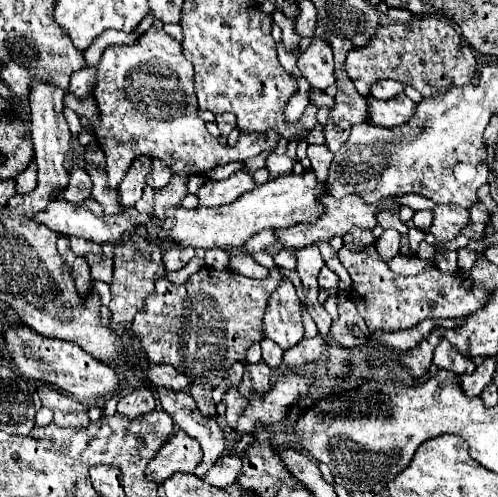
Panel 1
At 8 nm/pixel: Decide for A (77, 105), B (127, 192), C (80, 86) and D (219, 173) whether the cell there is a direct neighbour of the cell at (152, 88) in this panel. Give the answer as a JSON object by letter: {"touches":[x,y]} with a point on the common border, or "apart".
{"A":{"touches":[98,110]},"B":{"touches":[123,177]},"C":{"touches":[96,81]},"D":{"touches":[223,164]}}

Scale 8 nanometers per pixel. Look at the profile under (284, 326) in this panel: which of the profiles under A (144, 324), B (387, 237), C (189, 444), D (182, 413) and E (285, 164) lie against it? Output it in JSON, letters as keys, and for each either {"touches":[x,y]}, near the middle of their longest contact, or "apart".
{"A":{"touches":[266,306]},"B":"apart","C":"apart","D":"apart","E":"apart"}

